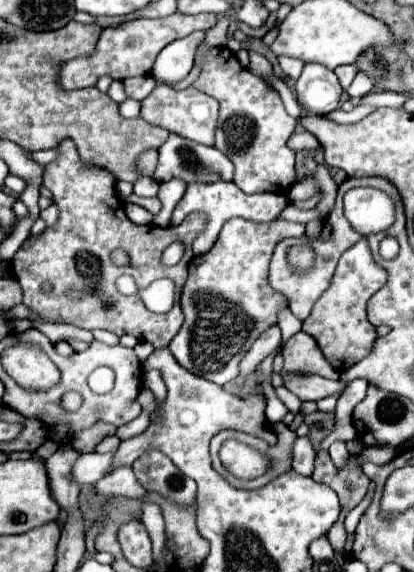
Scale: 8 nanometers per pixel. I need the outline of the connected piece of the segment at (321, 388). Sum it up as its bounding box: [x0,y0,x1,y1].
[273,354,345,400]

